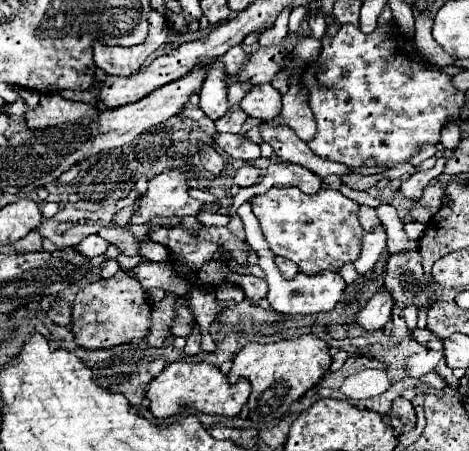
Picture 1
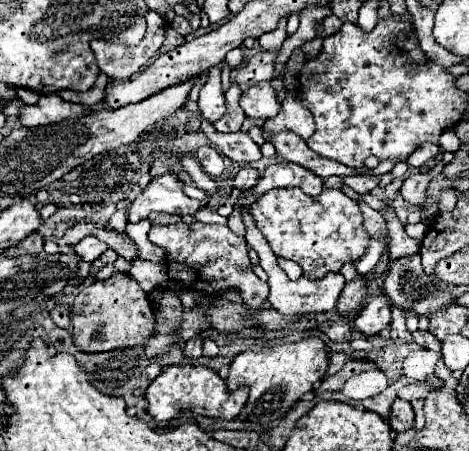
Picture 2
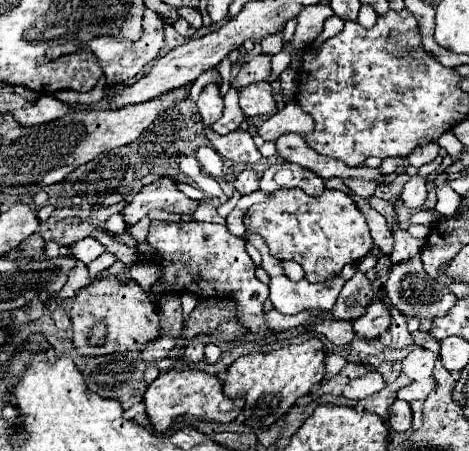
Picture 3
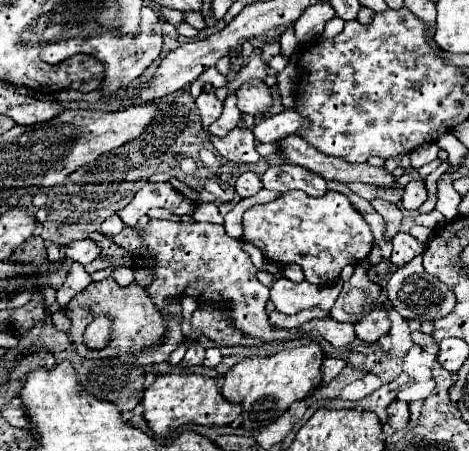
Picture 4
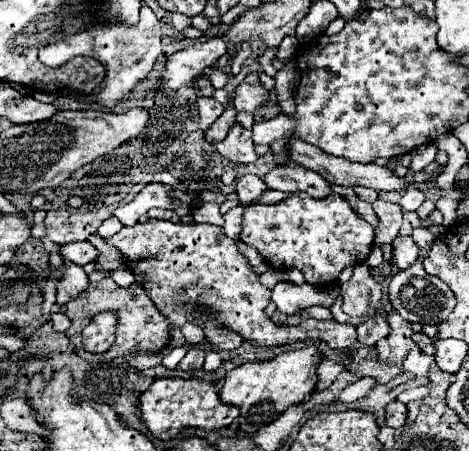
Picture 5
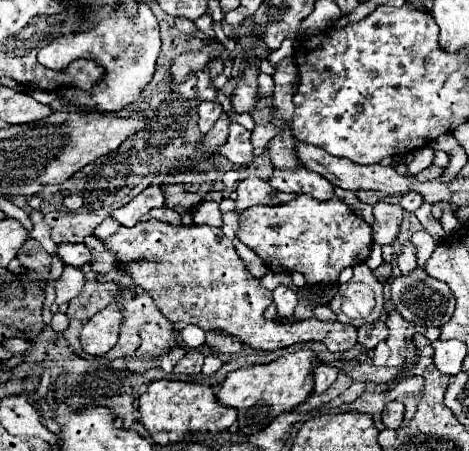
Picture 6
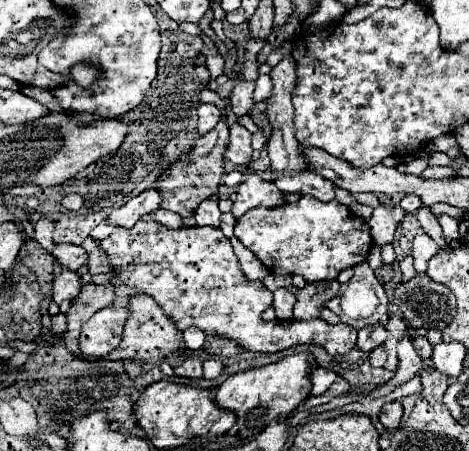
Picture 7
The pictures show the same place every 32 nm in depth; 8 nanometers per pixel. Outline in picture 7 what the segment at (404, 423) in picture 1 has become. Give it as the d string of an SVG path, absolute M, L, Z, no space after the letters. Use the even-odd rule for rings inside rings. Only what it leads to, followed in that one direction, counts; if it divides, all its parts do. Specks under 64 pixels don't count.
M388 402L388 404L384 404L384 408L380 412L380 422L388 430L398 428L400 422L402 422L402 404L400 402Z

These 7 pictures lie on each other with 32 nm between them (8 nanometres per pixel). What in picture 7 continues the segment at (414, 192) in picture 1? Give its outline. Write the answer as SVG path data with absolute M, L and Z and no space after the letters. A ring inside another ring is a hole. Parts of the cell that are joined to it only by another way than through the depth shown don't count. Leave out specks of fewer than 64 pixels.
M408 194L408 196L404 196L402 200L400 200L400 208L404 210L404 212L414 212L414 210L418 210L422 206L422 202L420 202L420 198L418 196L414 196L414 194Z

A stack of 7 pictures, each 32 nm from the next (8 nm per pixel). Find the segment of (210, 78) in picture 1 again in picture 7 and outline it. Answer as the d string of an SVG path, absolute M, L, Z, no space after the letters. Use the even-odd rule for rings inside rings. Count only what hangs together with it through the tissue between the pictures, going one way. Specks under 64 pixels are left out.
M200 104L198 108L198 134L208 134L220 120L220 110L214 104Z

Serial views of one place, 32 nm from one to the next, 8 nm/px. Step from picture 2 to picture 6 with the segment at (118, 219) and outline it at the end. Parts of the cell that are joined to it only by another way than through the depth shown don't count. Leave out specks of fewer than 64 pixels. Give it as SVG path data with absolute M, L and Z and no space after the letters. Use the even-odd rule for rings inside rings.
M106 218L106 220L104 220L104 222L94 230L94 236L100 238L100 240L106 240L108 236L112 236L112 234L116 232L116 228L118 228L118 222Z

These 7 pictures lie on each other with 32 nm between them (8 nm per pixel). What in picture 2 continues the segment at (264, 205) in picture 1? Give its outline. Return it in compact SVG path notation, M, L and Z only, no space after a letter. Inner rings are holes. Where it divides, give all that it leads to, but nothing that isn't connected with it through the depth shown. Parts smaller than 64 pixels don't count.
M276 188L264 194L256 204L252 204L250 212L256 228L270 244L274 256L298 262L304 270L304 276L308 276L310 280L320 280L320 276L326 276L328 272L338 272L342 264L356 262L364 254L364 248L368 248L368 232L364 230L364 220L358 202L348 198L342 190L324 188L322 194L308 196L300 188Z

